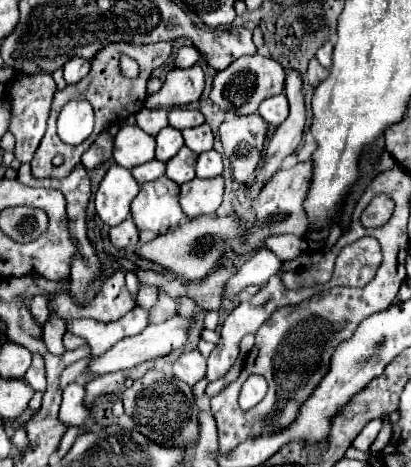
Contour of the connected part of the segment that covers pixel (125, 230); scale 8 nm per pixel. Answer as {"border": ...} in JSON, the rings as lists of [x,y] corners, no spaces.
{"border":[[[128,218],[126,222],[110,228],[110,240],[118,248],[126,248],[126,250],[134,248],[138,244],[138,228],[132,222],[132,218]]]}

